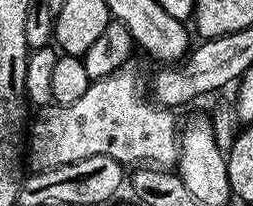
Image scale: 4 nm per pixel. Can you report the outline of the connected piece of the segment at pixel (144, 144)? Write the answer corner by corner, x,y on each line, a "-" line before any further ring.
132,67
117,69
111,75
107,75
103,79
92,82
88,87
86,93
70,105
46,105
36,110
37,118
32,118
31,124
27,129
27,165
34,173
42,173
48,169
55,167
63,167
67,163
79,163
79,159
91,159
91,155
107,155
111,159
115,159
123,167
173,167
177,163
177,154
179,152
179,124
173,118
174,114
166,109
164,105
154,103
147,96
147,85
141,81
137,81
137,73

